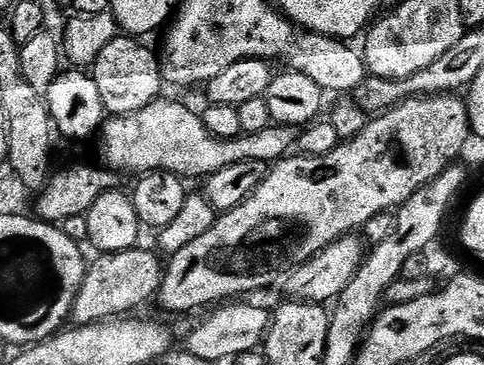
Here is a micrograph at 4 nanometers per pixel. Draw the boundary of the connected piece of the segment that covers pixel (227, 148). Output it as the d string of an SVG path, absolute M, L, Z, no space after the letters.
M159 97L136 113L113 116L102 125L102 161L115 173L163 170L183 179L201 180L240 162L273 165L295 150L298 132L297 127L269 125L262 132L241 134L236 139L218 139L208 133L196 111L176 101L168 101L166 97Z

